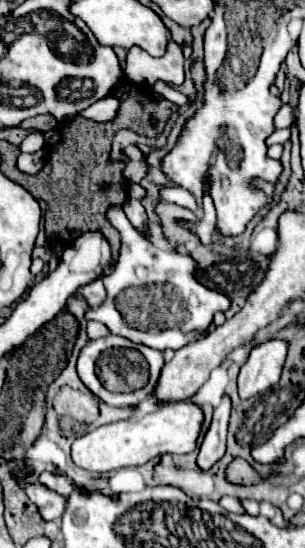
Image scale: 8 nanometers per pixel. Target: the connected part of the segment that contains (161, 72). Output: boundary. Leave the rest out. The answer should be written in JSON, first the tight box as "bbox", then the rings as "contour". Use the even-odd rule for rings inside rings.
{"bbox":[125,41,185,87],"contour":[[[175,41],[167,45],[165,55],[159,59],[135,47],[135,49],[129,49],[127,53],[125,77],[139,85],[155,85],[157,81],[163,81],[167,85],[179,87],[185,81],[184,62],[181,47]]]}

